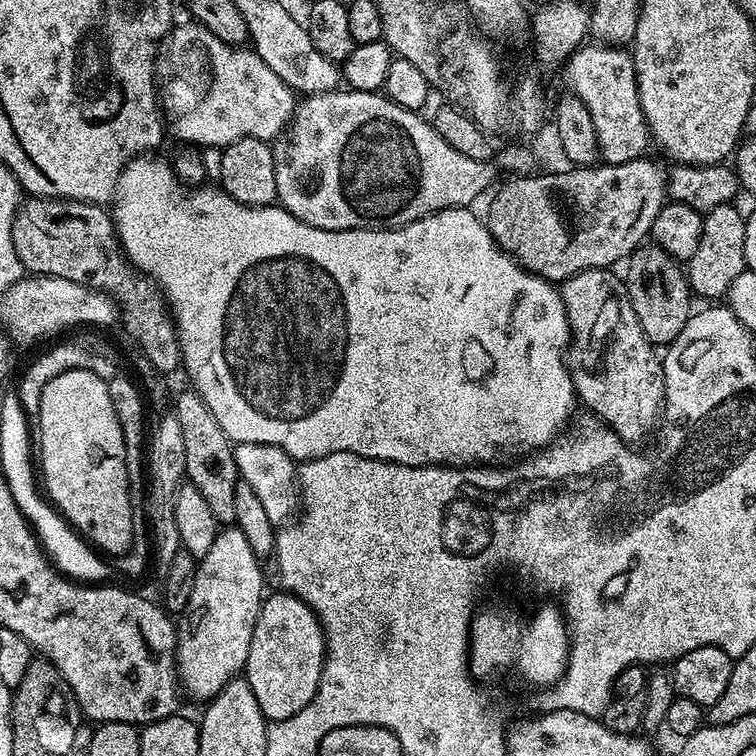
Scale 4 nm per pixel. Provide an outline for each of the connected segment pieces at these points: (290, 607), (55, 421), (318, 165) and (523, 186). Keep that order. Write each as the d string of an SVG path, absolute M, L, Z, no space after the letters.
M276 590L273 596L271 593L260 605L258 622L254 622L254 634L250 638L250 654L243 671L250 682L250 690L254 690L254 698L258 698L258 706L262 706L265 720L271 722L290 718L316 697L325 655L324 631L320 619L310 610L310 606L290 592Z
M66 370L46 382L40 395L38 411L38 468L42 473L42 488L47 499L93 548L112 558L124 555L132 546L134 509L128 489L122 426L118 422L118 414L114 414L114 402L110 402L108 381L98 378L98 374L90 370Z
M337 90L335 92L318 92L314 96L304 96L296 105L296 111L292 114L292 122L284 129L283 133L276 137L272 144L274 156L274 178L278 181L276 198L279 207L285 208L291 216L306 222L315 228L322 230L354 230L355 228L405 228L410 222L421 220L432 212L441 212L447 208L458 208L461 206L475 205L475 200L487 193L493 187L492 179L498 176L498 169L495 163L486 160L475 160L466 158L442 134L432 129L431 123L422 118L419 111L404 109L387 95L380 92L354 92L351 90Z
M648 159L573 166L566 173L513 175L491 193L488 232L516 263L543 280L563 282L582 270L611 269L649 239L654 218L666 203L665 165Z

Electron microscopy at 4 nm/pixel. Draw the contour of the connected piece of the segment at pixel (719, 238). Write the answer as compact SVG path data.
M735 203L723 204L722 206L714 206L714 210L703 213L704 221L702 222L702 238L698 241L698 251L694 254L694 258L687 261L686 275L688 278L688 286L692 289L697 297L700 296L704 302L716 302L719 298L727 297L728 291L731 289L731 283L746 270L744 263L744 247L746 246L746 230L744 222L745 213L736 209Z

